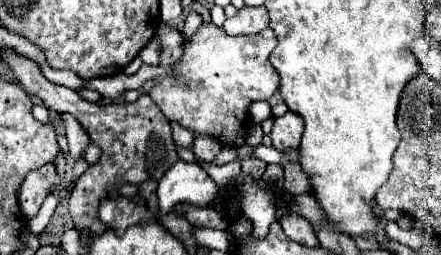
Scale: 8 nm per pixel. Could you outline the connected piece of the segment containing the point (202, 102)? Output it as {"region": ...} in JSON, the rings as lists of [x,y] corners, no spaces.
{"region":[[[203,22],[191,36],[183,36],[183,56],[175,62],[171,76],[157,76],[149,96],[161,112],[193,134],[219,140],[221,146],[237,148],[241,130],[247,126],[247,110],[251,102],[269,100],[279,88],[279,76],[269,62],[269,54],[277,46],[271,28],[251,36],[231,36],[213,22]]]}

